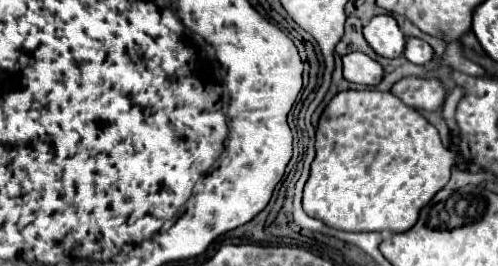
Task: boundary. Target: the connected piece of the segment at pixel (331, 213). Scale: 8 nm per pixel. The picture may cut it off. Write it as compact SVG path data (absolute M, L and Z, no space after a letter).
M346 90L330 100L318 120L316 158L304 186L304 210L344 232L406 232L416 224L420 210L450 180L452 166L454 152L442 146L438 130L392 92Z

